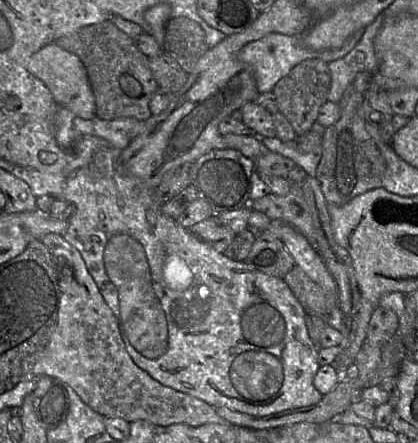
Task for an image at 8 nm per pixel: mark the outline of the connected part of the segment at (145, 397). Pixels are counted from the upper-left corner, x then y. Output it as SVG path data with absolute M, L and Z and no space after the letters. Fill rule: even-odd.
M46 234L40 241L48 248L52 256L63 259L62 270L59 271L58 279L61 299L55 330L46 346L39 351L39 359L33 367L31 377L38 378L48 375L62 381L65 385L70 386L85 404L104 416L104 418L118 417L129 423L136 420L145 420L158 426L169 426L172 424L201 426L210 423L227 423L217 413L216 408L210 404L189 394L162 385L146 371L139 368L127 352L121 337L118 320L88 272L80 252L60 234Z

